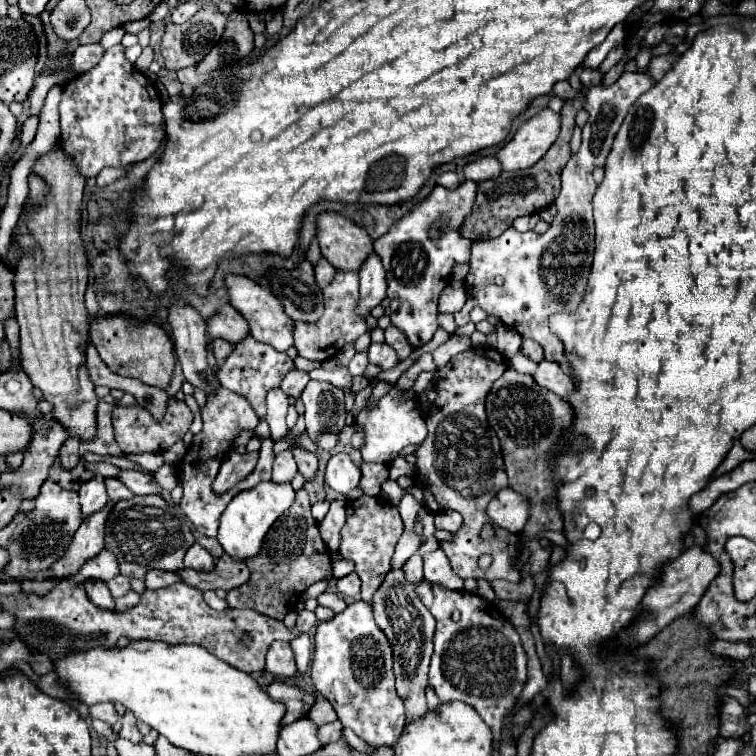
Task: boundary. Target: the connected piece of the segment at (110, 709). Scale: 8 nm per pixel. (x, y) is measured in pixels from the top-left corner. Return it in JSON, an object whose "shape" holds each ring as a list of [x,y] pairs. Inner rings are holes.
{"shape":[[[110,703],[92,705],[92,707],[88,709],[88,715],[90,715],[90,719],[100,719],[100,721],[106,721],[106,723],[110,723],[110,725],[118,721],[116,709],[114,709],[114,705],[110,705]]]}

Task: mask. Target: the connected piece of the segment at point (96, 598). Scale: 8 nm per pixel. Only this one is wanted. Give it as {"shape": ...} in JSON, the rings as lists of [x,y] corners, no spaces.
{"shape":[[[90,579],[88,583],[84,583],[84,589],[86,589],[88,599],[90,599],[94,605],[98,605],[98,607],[102,607],[102,609],[110,609],[110,611],[114,609],[114,599],[110,597],[110,591],[108,591],[106,583],[100,583],[100,581]]]}

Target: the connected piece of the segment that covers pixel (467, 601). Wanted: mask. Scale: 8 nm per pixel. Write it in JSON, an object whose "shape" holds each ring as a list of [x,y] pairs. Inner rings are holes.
{"shape":[[[424,581],[420,585],[420,599],[436,617],[430,685],[442,703],[464,701],[472,705],[492,727],[494,737],[500,739],[502,721],[514,709],[516,699],[526,685],[528,655],[518,631],[492,601],[468,591],[450,591],[442,585]],[[454,611],[460,611],[460,621],[452,619]]]}

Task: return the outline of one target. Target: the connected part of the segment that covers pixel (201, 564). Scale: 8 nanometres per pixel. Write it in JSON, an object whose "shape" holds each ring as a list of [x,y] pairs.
{"shape":[[[194,543],[188,549],[188,553],[184,557],[184,565],[190,567],[190,569],[196,569],[196,571],[204,571],[204,573],[214,571],[214,559],[212,559],[212,555],[202,545],[198,545],[198,543]]]}

